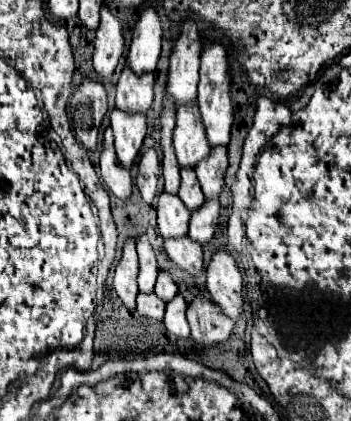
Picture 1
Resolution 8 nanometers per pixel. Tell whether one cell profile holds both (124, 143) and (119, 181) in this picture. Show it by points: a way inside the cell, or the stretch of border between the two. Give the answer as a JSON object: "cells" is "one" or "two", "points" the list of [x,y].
{"cells":"two","points":[[110,127],[113,130],[115,151],[117,157],[119,158],[120,164],[123,164],[125,167],[130,168]]}

